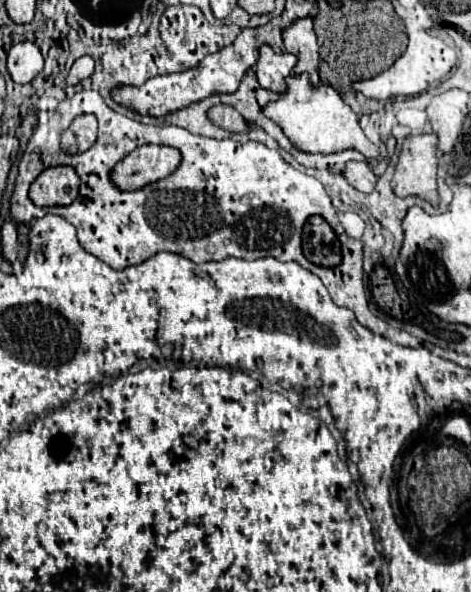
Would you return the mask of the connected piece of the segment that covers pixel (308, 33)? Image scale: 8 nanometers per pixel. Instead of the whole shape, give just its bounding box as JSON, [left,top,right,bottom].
[282,16,320,84]

